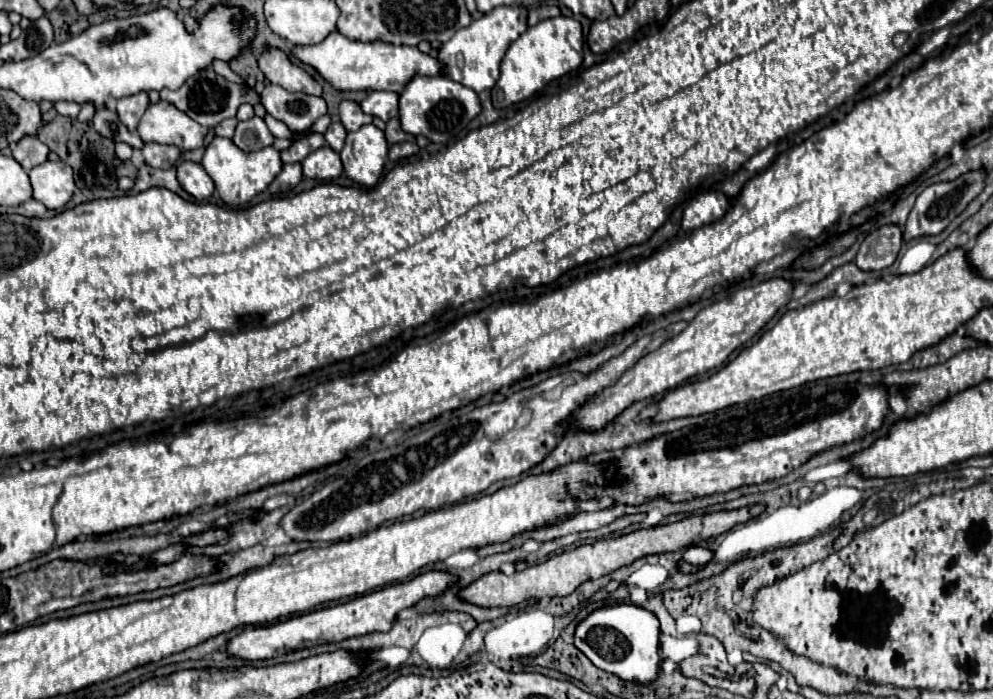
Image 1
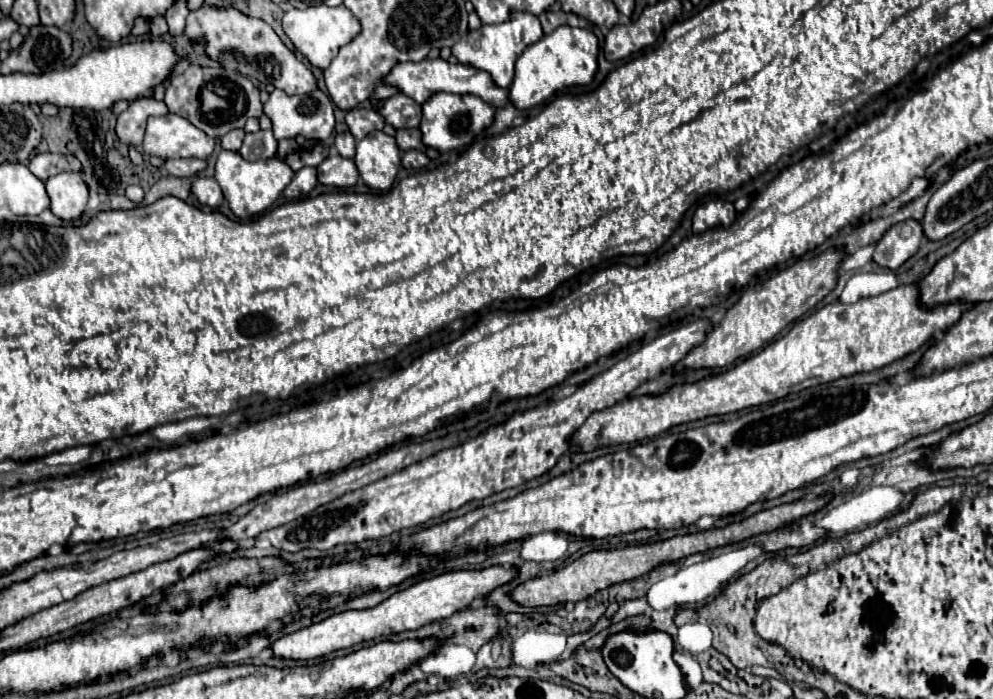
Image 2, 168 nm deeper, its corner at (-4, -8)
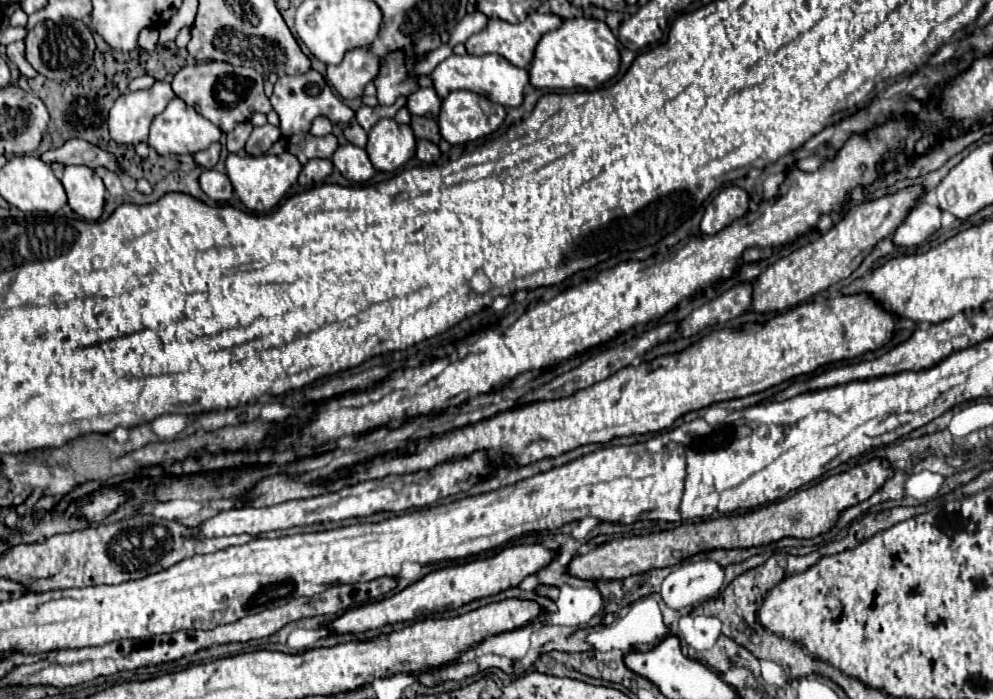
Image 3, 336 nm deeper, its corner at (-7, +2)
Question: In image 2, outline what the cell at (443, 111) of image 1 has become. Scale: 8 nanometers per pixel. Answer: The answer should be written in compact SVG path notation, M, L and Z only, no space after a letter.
M433 93L423 105L421 105L421 123L419 129L423 133L423 143L427 147L433 147L437 151L451 151L451 149L463 149L465 145L471 145L473 139L493 123L495 109L489 103L483 103L483 99L475 95L453 95L453 93Z

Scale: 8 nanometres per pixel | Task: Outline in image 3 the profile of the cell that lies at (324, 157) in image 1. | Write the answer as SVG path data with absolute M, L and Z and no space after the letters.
M342 145L332 157L334 167L354 183L366 183L374 175L374 167L368 159L368 153L356 145Z

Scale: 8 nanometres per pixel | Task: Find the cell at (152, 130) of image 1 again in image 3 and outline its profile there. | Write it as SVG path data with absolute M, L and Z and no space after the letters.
M174 97L166 109L156 115L154 119L154 127L150 129L150 137L148 137L148 145L158 153L158 155L186 155L186 153L198 153L202 149L206 149L210 143L218 141L222 135L222 131L206 121L200 113L196 113L192 107L188 107L182 99Z

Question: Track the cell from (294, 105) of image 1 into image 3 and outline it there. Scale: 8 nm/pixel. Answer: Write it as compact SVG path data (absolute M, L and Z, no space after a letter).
M310 69L308 73L302 73L302 75L280 77L274 85L274 93L270 97L270 103L280 117L280 131L284 137L292 137L294 133L308 131L310 123L318 115L328 117L332 123L350 123L354 119L354 111L340 97L336 97L332 93L326 79L314 69Z

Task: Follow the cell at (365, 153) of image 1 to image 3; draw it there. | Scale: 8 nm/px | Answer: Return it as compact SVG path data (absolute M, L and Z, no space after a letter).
M382 119L368 133L368 157L378 171L396 171L416 153L416 137L410 125Z

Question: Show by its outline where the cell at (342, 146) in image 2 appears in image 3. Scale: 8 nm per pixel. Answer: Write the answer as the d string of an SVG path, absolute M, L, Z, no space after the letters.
M350 121L344 129L344 135L346 139L352 143L352 145L358 145L358 147L364 147L366 141L368 141L368 133L356 123L356 121Z

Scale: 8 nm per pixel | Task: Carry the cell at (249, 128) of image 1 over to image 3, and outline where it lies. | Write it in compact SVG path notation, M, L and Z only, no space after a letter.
M266 123L262 127L256 127L250 135L250 139L246 141L246 153L252 157L260 157L264 155L276 141L280 139L280 129Z

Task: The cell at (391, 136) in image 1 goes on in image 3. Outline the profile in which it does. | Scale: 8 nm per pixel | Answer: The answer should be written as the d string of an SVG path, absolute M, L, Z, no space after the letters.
M414 117L412 125L414 135L418 139L428 139L432 143L440 143L440 129L438 129L438 121L436 119L428 119L428 117Z

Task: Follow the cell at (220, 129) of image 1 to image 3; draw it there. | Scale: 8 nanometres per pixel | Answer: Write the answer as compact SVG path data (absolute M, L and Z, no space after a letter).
M244 121L242 125L236 125L236 129L228 133L228 141L226 141L228 151L230 151L230 153L236 153L236 151L244 149L244 145L246 145L252 129L254 129L254 127L252 127L252 123L248 123L248 121Z

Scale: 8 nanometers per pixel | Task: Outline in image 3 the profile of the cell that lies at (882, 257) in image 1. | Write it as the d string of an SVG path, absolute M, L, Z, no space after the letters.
M920 201L916 209L908 215L908 219L896 229L892 235L892 241L896 245L904 247L916 247L920 245L928 235L940 229L940 217L942 211L936 205L930 205L926 201Z

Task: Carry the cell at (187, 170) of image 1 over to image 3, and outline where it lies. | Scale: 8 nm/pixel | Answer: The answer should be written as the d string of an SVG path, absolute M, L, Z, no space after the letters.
M214 169L202 173L200 187L212 201L218 201L218 203L226 203L234 193L228 175L220 173L220 171L214 171Z

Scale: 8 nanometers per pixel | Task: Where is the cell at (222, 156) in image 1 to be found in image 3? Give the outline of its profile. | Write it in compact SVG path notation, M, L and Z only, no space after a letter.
M288 151L280 155L264 155L264 157L238 157L236 153L230 153L226 159L226 173L230 175L236 195L250 211L256 213L266 213L274 209L282 201L286 191L296 183L300 169L302 169L300 161Z

